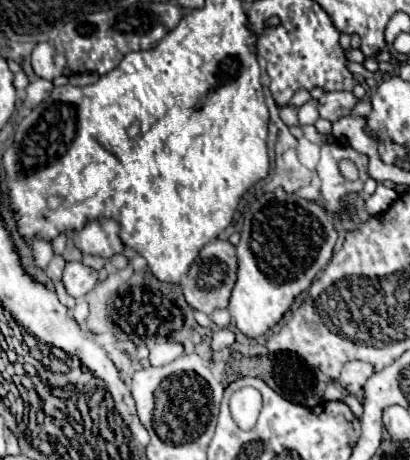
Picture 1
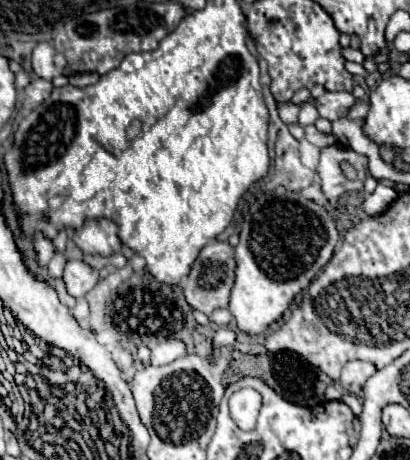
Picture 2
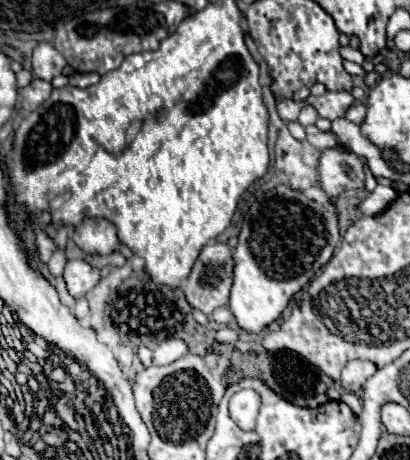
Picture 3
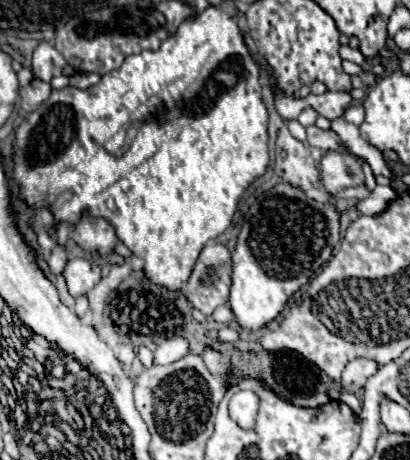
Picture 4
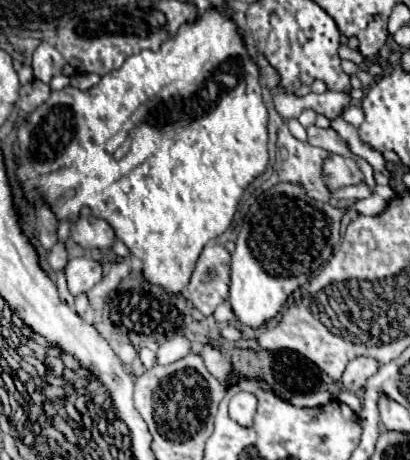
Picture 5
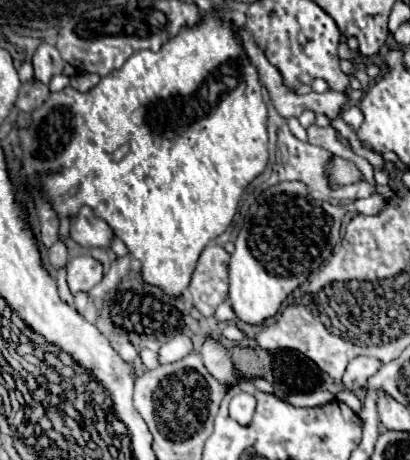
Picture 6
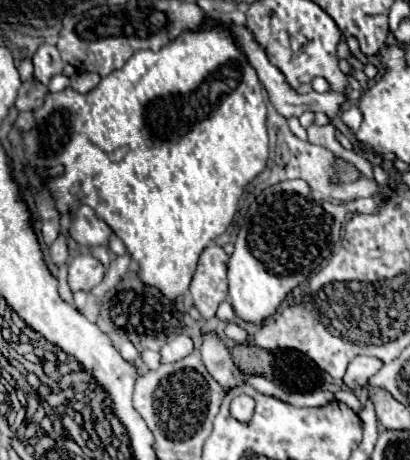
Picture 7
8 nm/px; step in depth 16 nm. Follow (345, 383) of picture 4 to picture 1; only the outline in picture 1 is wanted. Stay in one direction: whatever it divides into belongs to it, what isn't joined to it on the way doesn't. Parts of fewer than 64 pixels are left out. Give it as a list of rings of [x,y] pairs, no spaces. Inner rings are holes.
[[[354,360],[354,362],[344,364],[338,382],[340,382],[340,386],[342,386],[350,396],[356,396],[356,398],[358,398],[358,396],[362,396],[362,388],[364,388],[366,380],[368,380],[372,374],[374,374],[374,372],[372,372],[372,368],[368,368],[368,364]]]

